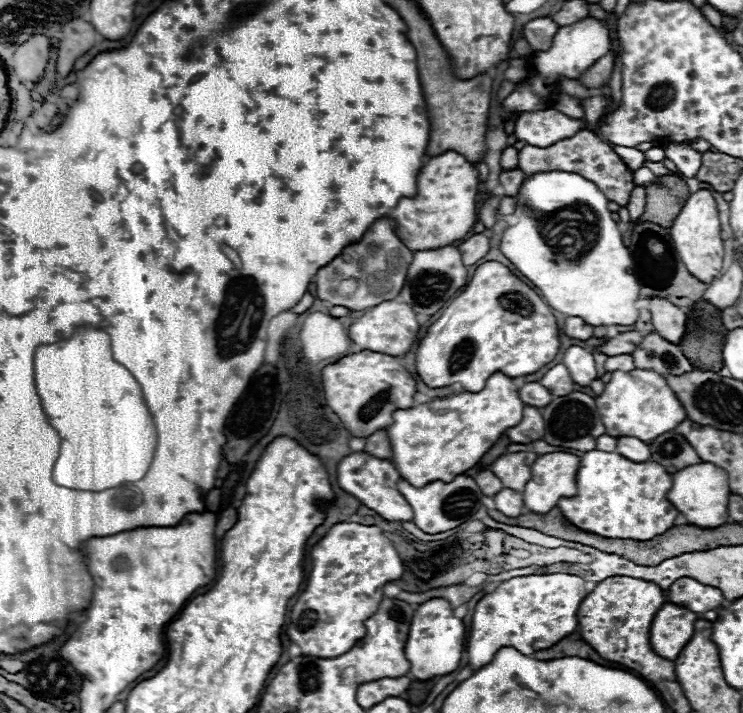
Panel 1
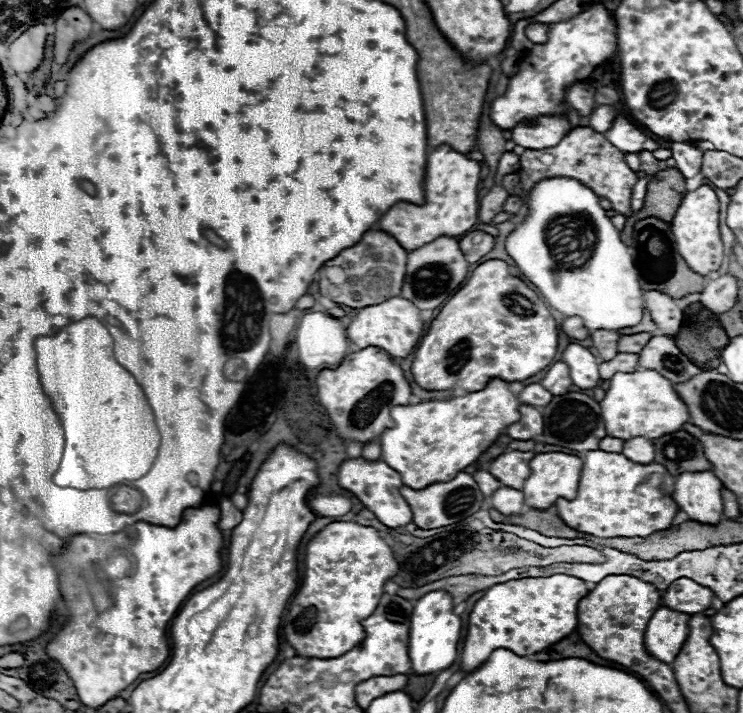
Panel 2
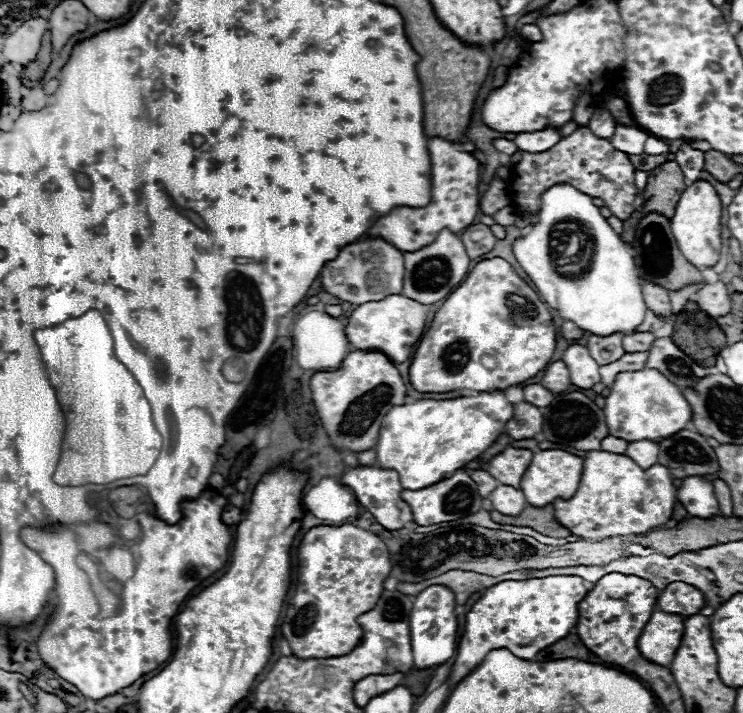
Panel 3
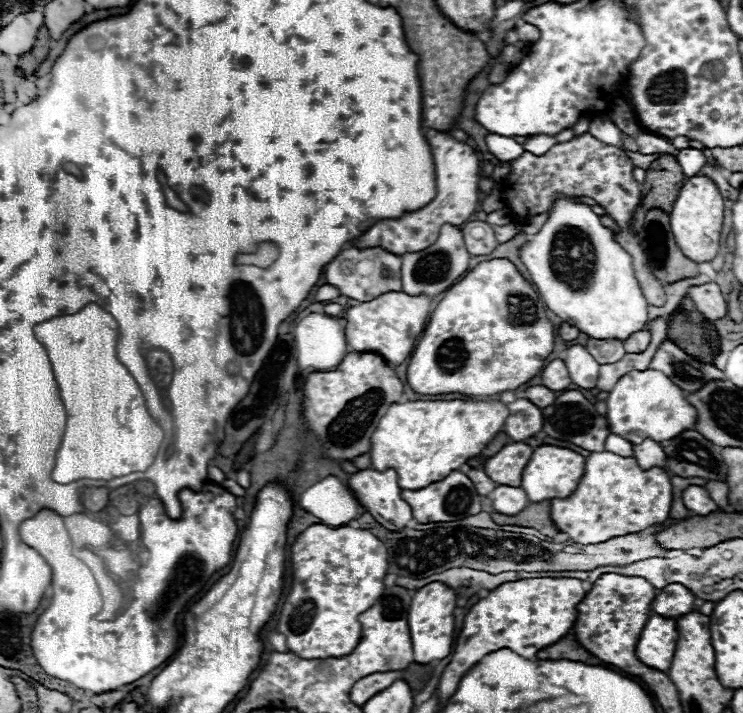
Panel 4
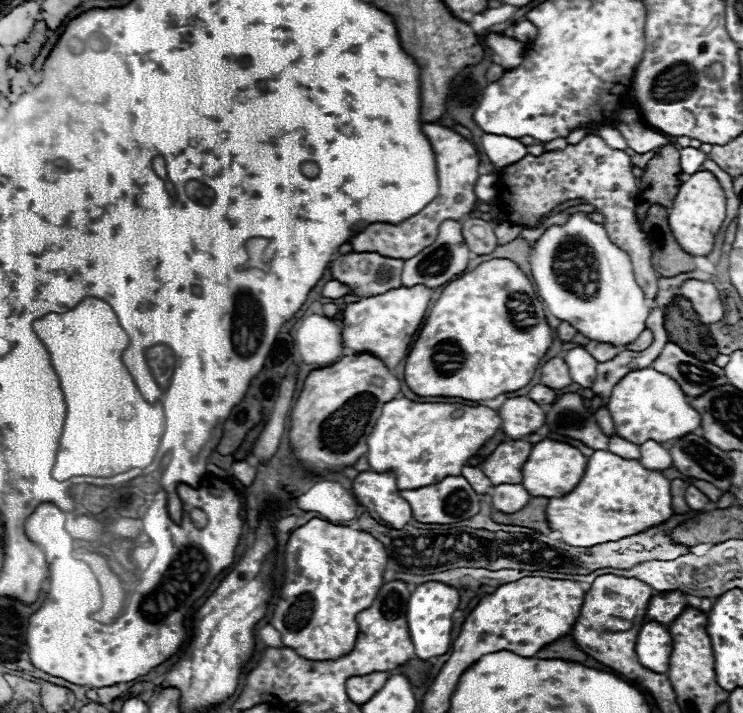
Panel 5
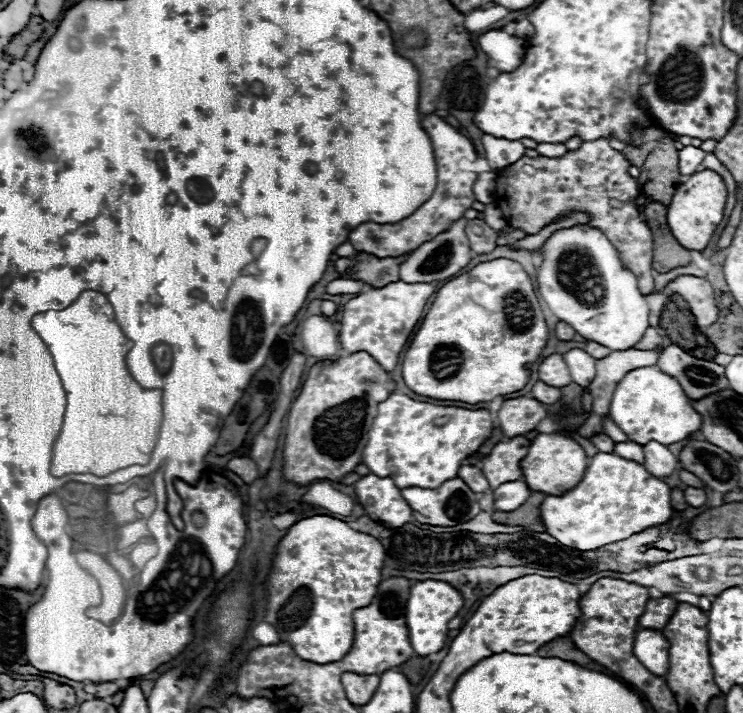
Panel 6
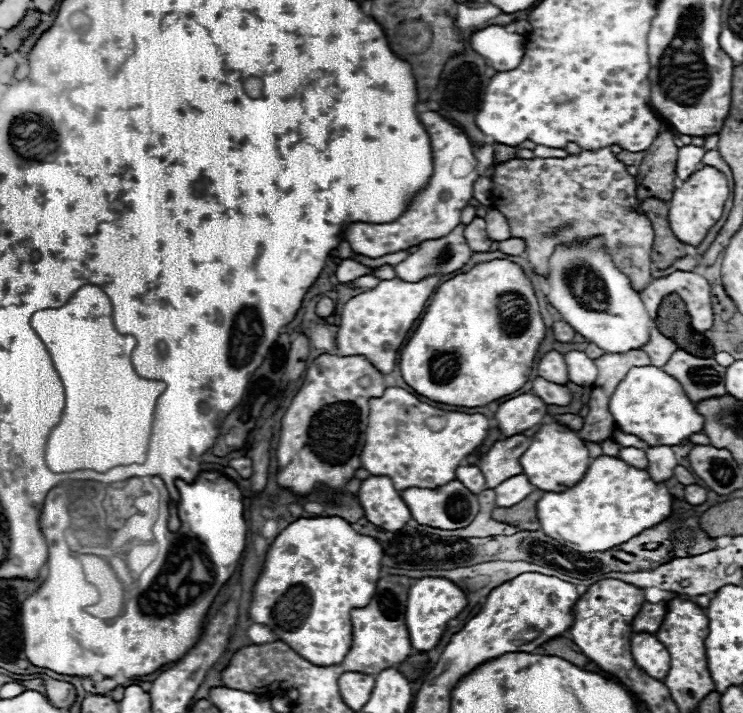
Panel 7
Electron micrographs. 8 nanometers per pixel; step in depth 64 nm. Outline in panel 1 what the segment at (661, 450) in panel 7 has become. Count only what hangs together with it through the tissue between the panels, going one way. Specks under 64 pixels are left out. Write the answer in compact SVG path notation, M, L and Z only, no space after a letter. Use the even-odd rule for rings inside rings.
M624 436L618 438L618 454L624 454L626 458L632 458L632 462L646 462L652 458L650 452L650 444L640 440L640 438L632 438L632 436Z

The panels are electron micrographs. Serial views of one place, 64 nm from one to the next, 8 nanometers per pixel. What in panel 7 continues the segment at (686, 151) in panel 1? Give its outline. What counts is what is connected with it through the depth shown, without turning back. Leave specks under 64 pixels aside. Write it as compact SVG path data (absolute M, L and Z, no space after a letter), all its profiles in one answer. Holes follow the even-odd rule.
M682 146L678 150L678 160L676 160L676 178L678 180L686 180L690 174L694 174L700 166L702 166L702 156L704 156L704 148L702 146Z

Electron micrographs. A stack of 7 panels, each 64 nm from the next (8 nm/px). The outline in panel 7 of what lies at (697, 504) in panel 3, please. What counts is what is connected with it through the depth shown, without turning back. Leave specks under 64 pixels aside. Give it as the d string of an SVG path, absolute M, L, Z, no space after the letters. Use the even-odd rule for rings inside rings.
M690 484L690 486L686 486L686 490L684 490L684 500L688 502L688 504L702 504L704 500L706 500L706 488L702 488L702 486L698 486L698 484Z

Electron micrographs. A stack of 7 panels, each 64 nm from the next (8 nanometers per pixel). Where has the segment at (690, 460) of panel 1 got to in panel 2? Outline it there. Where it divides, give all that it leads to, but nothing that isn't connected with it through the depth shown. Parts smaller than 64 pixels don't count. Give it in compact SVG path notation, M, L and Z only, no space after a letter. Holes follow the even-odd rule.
M678 430L656 438L654 450L654 462L666 466L672 476L680 476L684 472L714 470L712 462L708 462L704 454L704 446L686 430Z

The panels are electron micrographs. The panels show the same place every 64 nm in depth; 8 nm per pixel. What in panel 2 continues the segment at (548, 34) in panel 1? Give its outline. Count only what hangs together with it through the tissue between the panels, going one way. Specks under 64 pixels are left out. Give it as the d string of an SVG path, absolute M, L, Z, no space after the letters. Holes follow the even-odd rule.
M528 24L526 26L526 36L530 42L536 42L536 44L544 44L548 40L546 36L546 24Z

